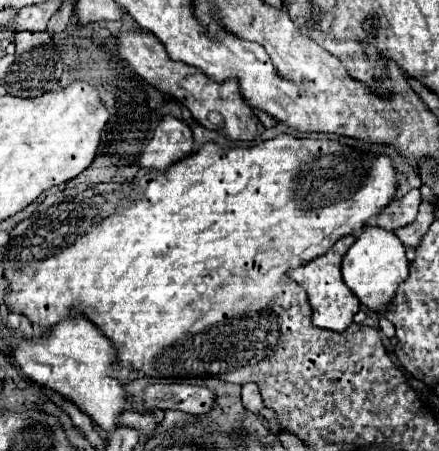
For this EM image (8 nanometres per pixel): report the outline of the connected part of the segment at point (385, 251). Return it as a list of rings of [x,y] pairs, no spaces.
[[[365,227],[357,241],[349,247],[343,257],[341,265],[343,281],[347,287],[357,295],[357,299],[375,311],[379,317],[385,317],[391,297],[395,295],[397,287],[409,277],[409,261],[405,257],[405,245],[393,231],[381,227]]]

